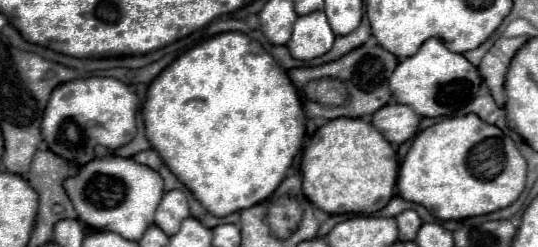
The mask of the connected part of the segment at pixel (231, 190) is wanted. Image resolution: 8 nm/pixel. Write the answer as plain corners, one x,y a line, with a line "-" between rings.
242,32
216,34
178,56
150,84
142,114
152,148
214,216
228,216
266,200
284,180
306,134
306,116
288,74
256,40

